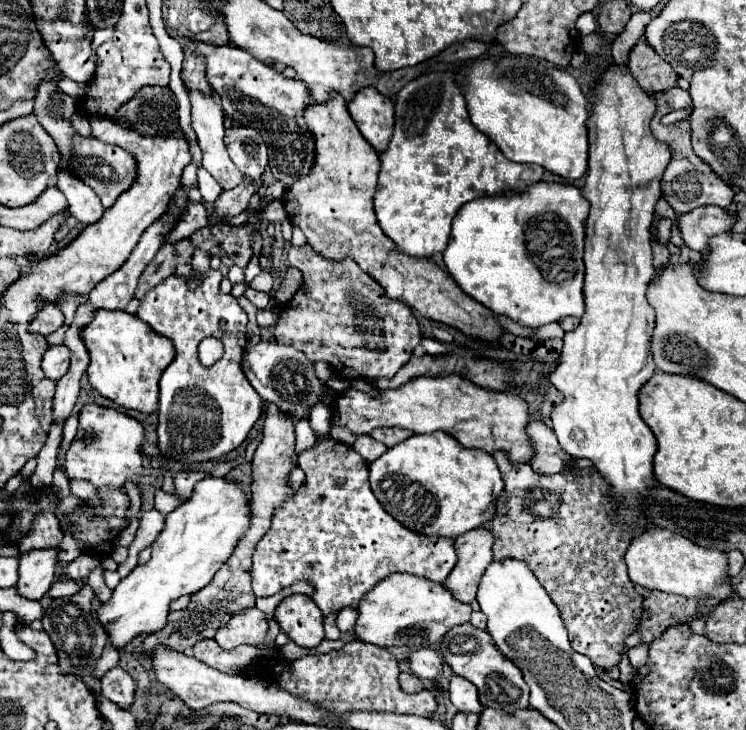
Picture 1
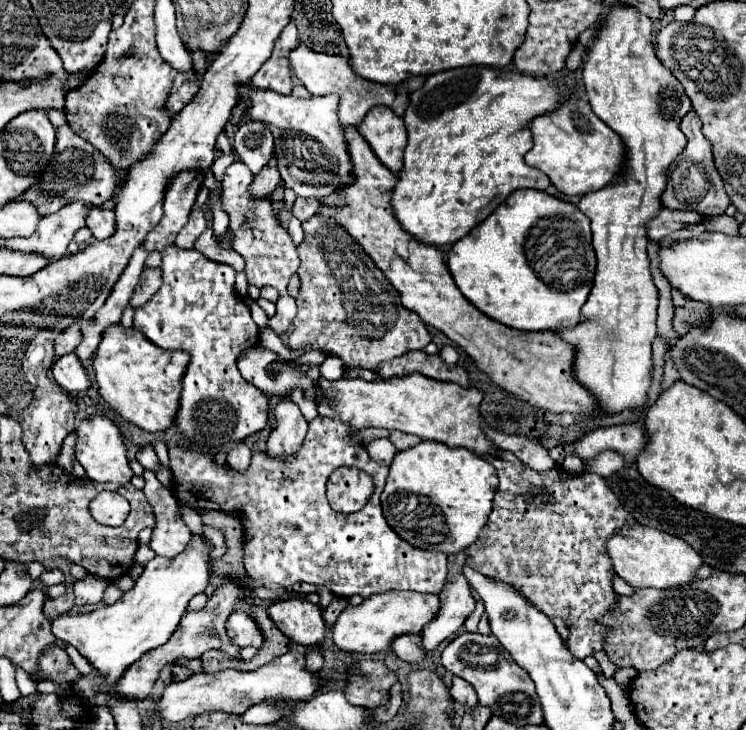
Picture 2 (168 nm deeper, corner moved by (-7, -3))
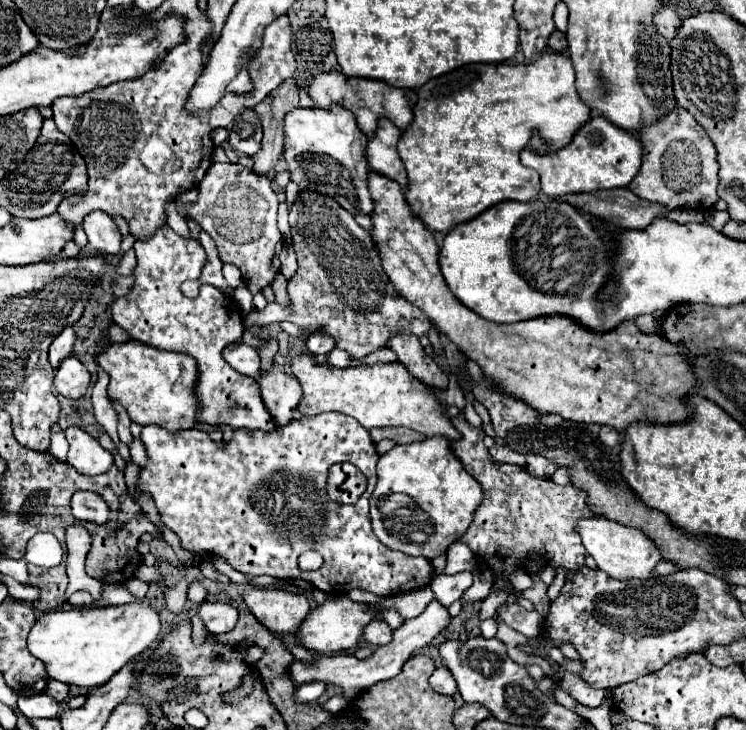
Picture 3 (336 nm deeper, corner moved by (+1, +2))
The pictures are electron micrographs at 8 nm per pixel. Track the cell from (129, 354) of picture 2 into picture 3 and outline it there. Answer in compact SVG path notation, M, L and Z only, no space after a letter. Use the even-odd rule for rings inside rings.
M138 341L114 343L108 347L96 363L110 375L108 395L120 401L130 419L138 425L160 425L168 431L192 429L200 423L198 419L198 401L194 387L198 381L198 363L190 355L160 351Z

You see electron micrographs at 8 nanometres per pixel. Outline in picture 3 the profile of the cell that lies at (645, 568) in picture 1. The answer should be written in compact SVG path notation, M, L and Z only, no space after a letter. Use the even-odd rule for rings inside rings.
M588 517L588 519L580 519L574 525L576 533L582 537L582 545L586 547L586 551L594 557L598 569L602 569L604 573L608 573L614 579L648 579L652 577L652 569L662 561L660 551L656 549L656 545L640 531L640 529L632 529L632 527L622 527L606 517Z

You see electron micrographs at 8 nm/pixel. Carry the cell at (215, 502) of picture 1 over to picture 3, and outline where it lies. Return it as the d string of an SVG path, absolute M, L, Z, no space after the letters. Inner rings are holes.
M146 599L144 603L134 601L130 605L118 605L118 607L88 607L88 609L84 607L84 609L68 609L68 611L60 609L60 611L44 613L36 621L36 625L28 635L28 651L44 663L44 669L50 679L88 689L88 687L104 685L128 661L132 661L136 655L148 649L150 643L156 641L158 633L160 633L160 619L150 599Z

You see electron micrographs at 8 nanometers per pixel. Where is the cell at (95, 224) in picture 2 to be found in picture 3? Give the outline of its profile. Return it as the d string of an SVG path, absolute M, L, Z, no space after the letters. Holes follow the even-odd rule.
M94 211L94 213L86 215L86 219L82 221L82 227L84 227L84 231L88 235L88 243L92 245L94 251L104 253L104 255L120 253L122 235L110 215L106 215L102 211Z

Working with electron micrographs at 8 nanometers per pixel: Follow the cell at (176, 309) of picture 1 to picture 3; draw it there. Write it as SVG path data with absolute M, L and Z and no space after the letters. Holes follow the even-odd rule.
M164 225L152 237L138 239L134 243L134 251L138 259L138 265L132 273L134 285L128 295L112 303L114 323L126 329L140 343L156 349L186 353L198 361L200 375L196 383L196 397L200 403L198 415L204 425L214 427L226 423L234 429L278 429L262 401L258 381L238 373L222 357L222 349L226 345L242 339L244 323L236 301L208 283L200 285L196 299L188 299L180 293L182 281L200 279L200 271L206 263L202 245L194 239L176 235L168 225Z

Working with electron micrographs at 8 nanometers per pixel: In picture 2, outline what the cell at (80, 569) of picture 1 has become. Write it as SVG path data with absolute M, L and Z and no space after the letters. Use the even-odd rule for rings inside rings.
M46 570L42 576L40 576L40 582L42 586L52 586L52 584L58 584L58 582L64 582L66 574L62 570Z

